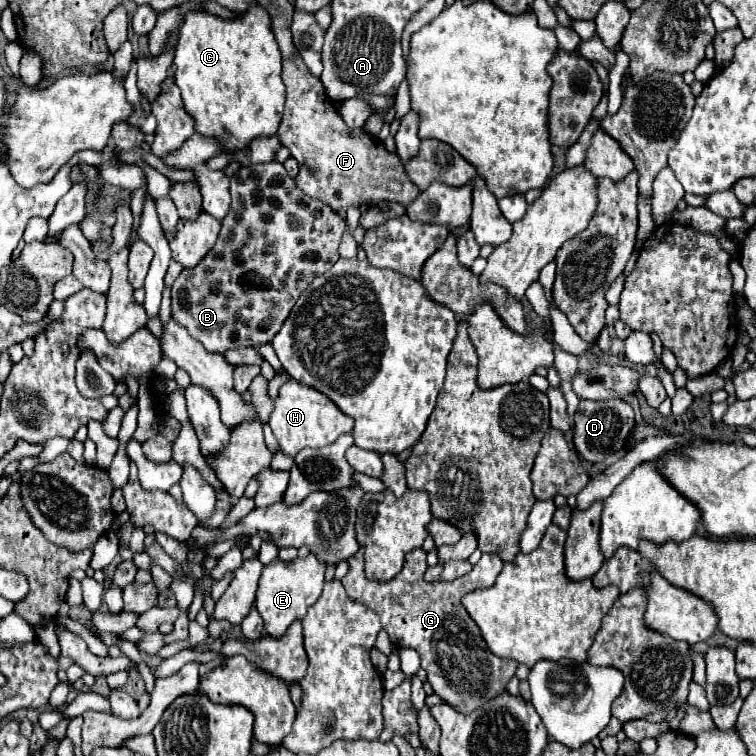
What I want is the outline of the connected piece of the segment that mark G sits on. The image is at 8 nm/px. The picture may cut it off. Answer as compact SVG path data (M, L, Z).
M422 548L408 552L404 568L388 582L372 582L364 576L362 552L356 552L356 556L348 560L348 566L348 574L342 578L348 598L372 608L380 616L382 626L396 648L414 648L420 654L428 682L444 704L462 714L470 714L484 702L506 692L506 684L516 674L518 664L514 664L514 660L500 660L488 650L474 620L470 620L468 612L464 612L464 606L460 604L464 594L478 588L490 588L494 584L502 570L500 558L482 554L472 572L460 580L454 580L452 588L446 592L442 590L438 600L428 594L432 590L432 582L424 582L422 578L426 572L426 552Z

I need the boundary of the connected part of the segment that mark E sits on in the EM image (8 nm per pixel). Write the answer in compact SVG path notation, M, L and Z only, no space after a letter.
M316 556L296 558L294 562L274 560L264 566L260 586L256 592L256 610L264 620L264 632L272 638L280 638L294 620L304 618L306 610L320 598L324 586L324 570L326 566L316 560Z

